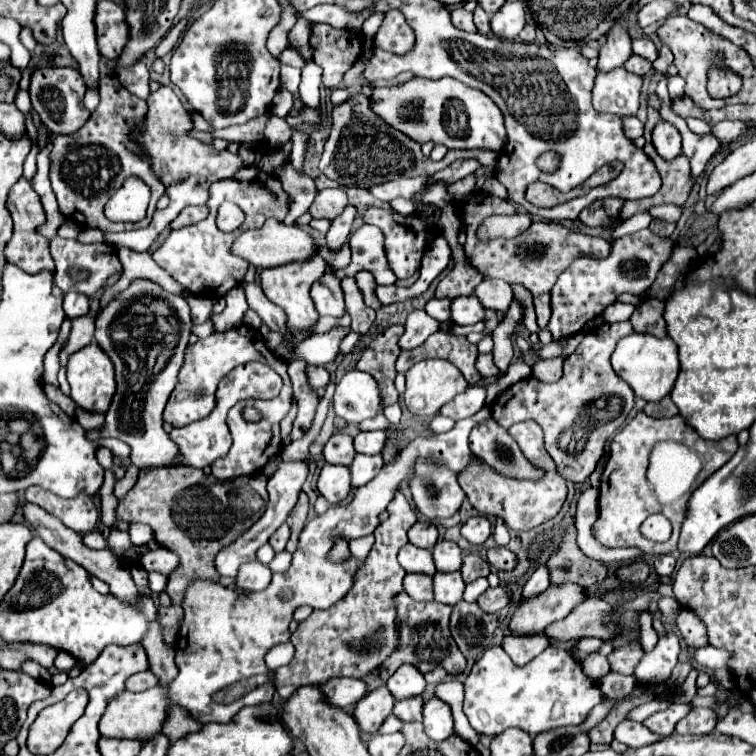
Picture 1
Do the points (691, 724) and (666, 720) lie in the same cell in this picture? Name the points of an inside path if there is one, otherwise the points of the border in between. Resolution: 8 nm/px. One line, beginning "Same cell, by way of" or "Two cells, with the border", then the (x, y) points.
Two cells, with the border (674, 733), (676, 724), (682, 718), (684, 718), (684, 716), (687, 716), (692, 708)

